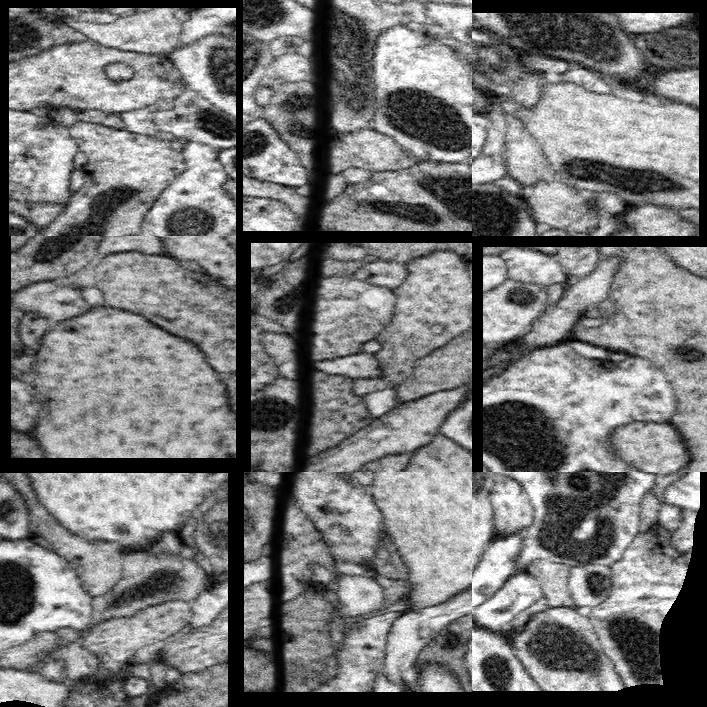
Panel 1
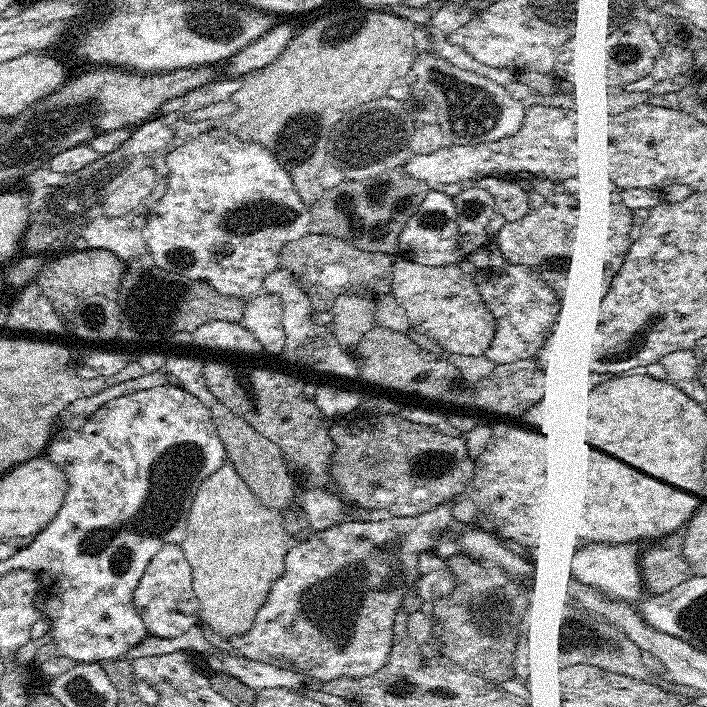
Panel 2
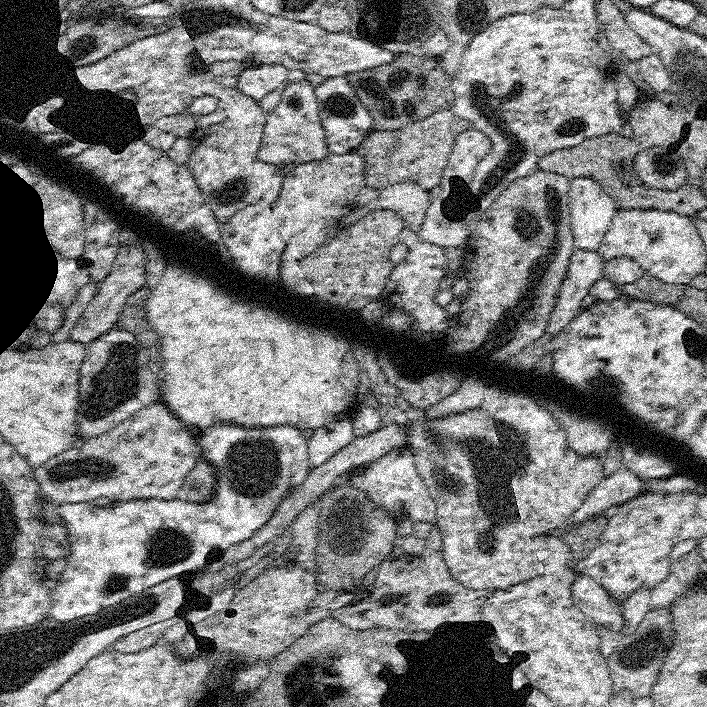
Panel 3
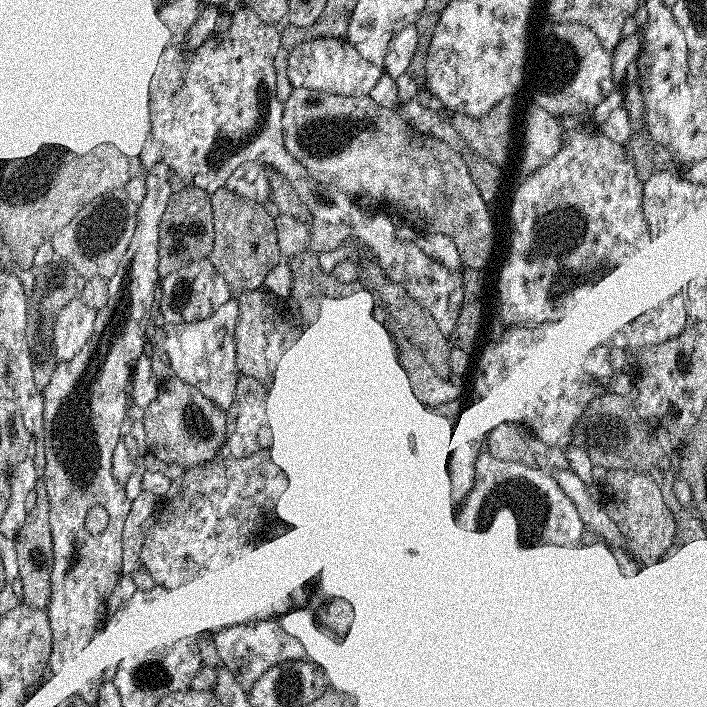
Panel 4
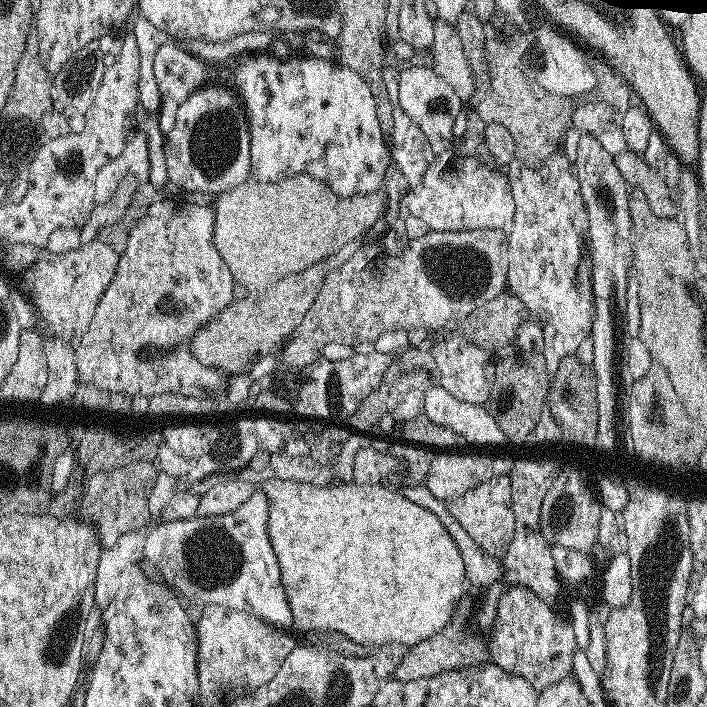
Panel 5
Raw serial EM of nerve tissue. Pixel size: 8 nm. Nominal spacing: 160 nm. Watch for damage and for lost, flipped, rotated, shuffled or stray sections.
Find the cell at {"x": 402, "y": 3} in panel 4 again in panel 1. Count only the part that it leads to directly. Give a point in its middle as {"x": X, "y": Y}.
{"x": 527, "y": 265}

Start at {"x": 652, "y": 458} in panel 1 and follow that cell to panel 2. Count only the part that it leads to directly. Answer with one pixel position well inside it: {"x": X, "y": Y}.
{"x": 28, "y": 499}

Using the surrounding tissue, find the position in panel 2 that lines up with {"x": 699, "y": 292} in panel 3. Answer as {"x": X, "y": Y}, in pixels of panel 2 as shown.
{"x": 87, "y": 384}

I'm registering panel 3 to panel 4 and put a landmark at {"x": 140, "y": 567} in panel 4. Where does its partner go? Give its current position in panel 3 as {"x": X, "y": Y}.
{"x": 87, "y": 154}

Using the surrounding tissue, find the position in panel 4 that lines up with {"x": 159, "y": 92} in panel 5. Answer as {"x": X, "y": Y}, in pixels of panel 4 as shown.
{"x": 617, "y": 15}

